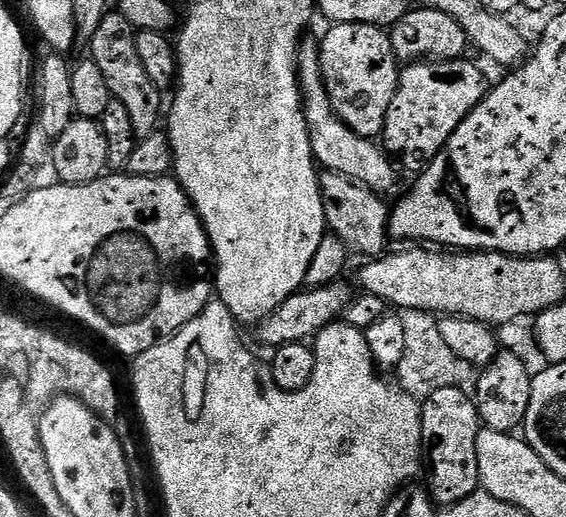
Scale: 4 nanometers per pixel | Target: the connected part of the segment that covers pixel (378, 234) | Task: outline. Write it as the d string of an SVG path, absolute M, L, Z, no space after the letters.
M343 175L321 176L322 200L324 201L324 217L329 234L335 235L346 247L347 252L362 257L378 257L387 250L388 232L390 230L391 208L381 194L375 193L368 187L344 177Z

